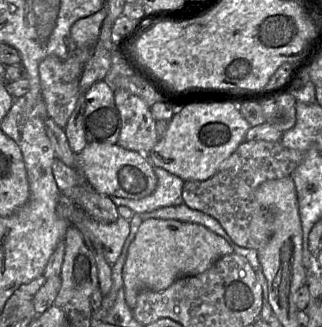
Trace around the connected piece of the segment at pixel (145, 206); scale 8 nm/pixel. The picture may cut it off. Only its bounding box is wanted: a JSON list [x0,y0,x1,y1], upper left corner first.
[109,167,184,213]

